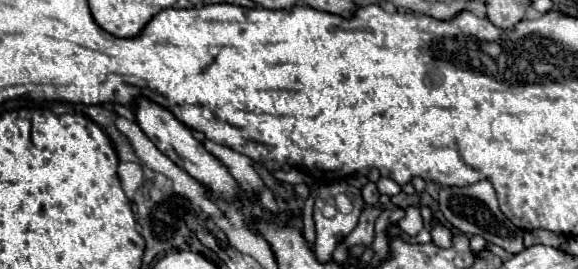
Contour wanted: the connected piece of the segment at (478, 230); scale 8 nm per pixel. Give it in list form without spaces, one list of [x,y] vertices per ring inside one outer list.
[[[479,181],[469,187],[441,187],[439,207],[445,219],[465,235],[481,235],[487,243],[499,245],[511,253],[519,253],[523,249],[523,231],[501,213],[495,189],[489,181]]]

